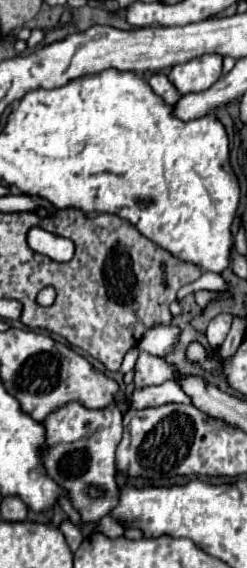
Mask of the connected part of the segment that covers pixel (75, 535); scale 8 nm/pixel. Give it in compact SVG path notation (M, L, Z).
M68 520L68 522L62 522L60 530L62 530L62 534L64 534L64 538L66 538L68 546L70 546L70 550L72 550L72 552L76 552L76 548L78 548L78 546L82 544L82 540L84 540L84 536L82 536L80 528L76 528L76 526Z

